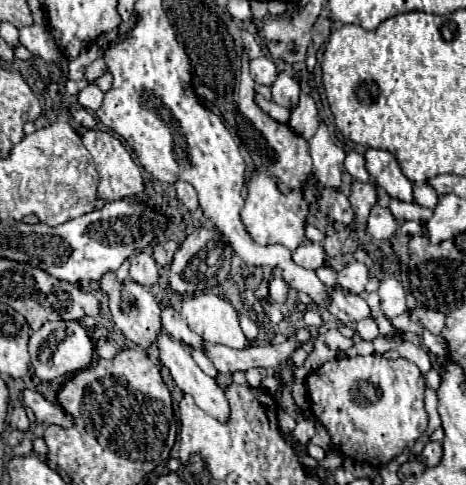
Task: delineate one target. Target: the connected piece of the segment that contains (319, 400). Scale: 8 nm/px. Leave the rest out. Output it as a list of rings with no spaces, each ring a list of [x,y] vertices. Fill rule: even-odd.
[[[381,354],[337,358],[307,376],[313,416],[321,420],[331,436],[333,448],[351,460],[385,466],[403,454],[427,428],[423,408],[423,376],[405,358],[387,360]]]

